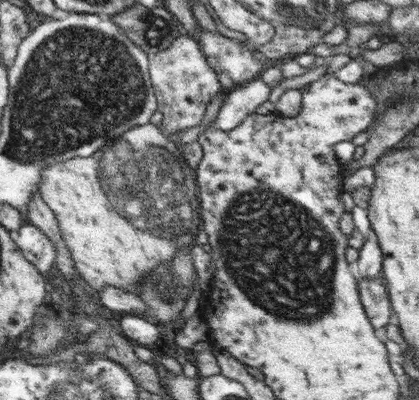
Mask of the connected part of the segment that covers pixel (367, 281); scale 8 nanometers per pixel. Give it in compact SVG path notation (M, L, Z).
M381 275L376 278L361 278L358 281L358 291L373 328L379 330L387 326L391 322L393 310Z

